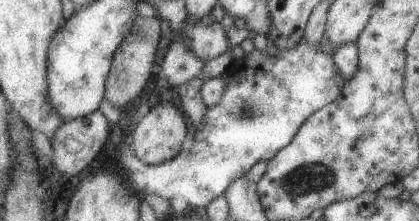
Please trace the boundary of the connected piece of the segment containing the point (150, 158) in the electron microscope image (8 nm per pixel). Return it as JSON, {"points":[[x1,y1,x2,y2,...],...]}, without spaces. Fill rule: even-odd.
{"points":[[161,102,149,110,145,117,138,120,129,137,130,147,135,157,144,164,157,165,172,160,186,145,189,135,186,118,171,102]]}

